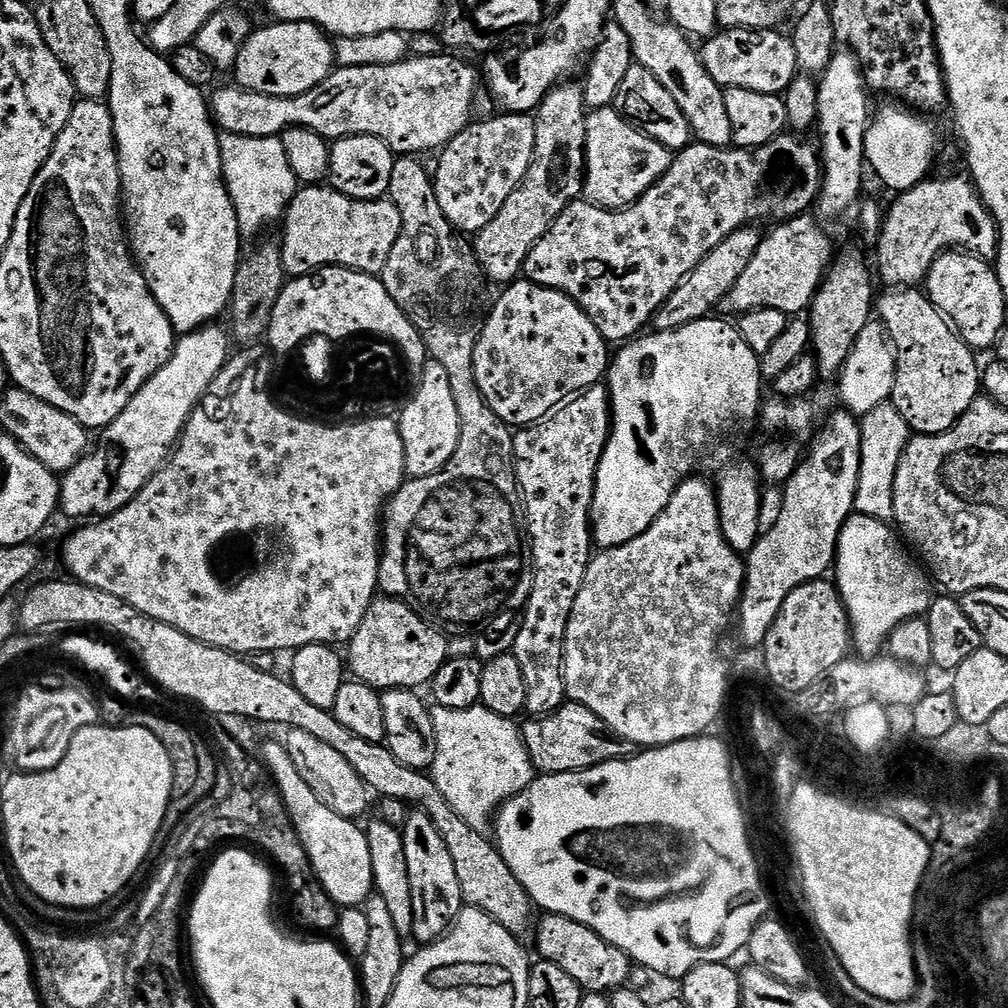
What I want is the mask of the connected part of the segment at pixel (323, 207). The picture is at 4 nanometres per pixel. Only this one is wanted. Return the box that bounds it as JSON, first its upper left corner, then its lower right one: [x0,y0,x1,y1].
[278,186,402,278]

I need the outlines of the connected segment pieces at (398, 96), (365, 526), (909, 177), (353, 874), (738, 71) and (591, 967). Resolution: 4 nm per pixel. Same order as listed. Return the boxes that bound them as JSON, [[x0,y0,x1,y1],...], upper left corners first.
[[210,56,478,154],[64,394,406,654],[864,102,936,194],[264,743,374,906],[699,28,798,96],[534,912,634,994]]

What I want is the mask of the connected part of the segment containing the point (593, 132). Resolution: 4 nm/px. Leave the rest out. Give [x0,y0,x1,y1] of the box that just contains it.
[584,107,674,208]

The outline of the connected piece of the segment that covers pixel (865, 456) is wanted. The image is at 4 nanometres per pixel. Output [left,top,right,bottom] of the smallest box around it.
[854,402,912,523]

